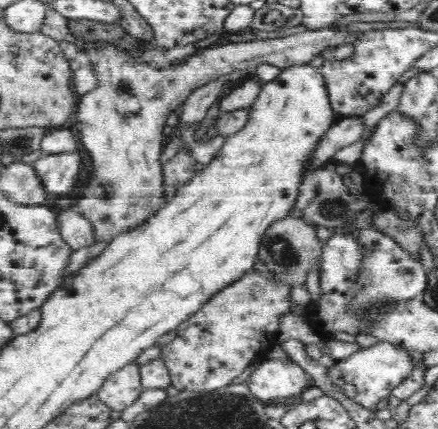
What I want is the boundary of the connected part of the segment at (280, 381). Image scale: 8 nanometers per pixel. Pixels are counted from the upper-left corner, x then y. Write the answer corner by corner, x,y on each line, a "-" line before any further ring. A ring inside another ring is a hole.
291,359
259,362
259,367
248,381
253,397
264,405
271,405
275,399
293,400
310,385
306,371

